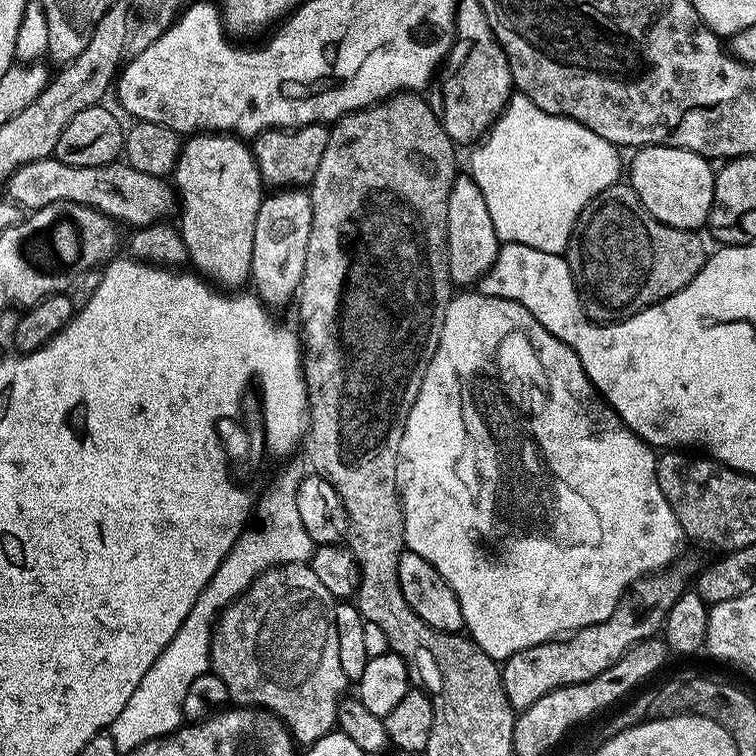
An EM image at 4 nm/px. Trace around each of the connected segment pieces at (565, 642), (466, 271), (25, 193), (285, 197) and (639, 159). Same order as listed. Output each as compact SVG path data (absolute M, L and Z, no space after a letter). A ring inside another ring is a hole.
M661 570L641 576L625 591L623 600L606 622L579 628L577 632L563 638L530 646L503 661L504 689L513 709L529 708L538 702L538 698L554 690L594 678L614 666L614 662L621 660L636 644L653 639L663 629L664 620L670 614L670 606L674 606L674 602L678 602L680 595L686 591L683 574L672 571Z
M457 175L448 199L448 269L453 285L472 286L482 281L492 269L501 247L502 241L496 237L494 222L490 222L490 210L486 210L482 190L478 190L471 175Z
M55 158L35 160L22 166L8 179L6 191L8 191L7 199L28 210L69 200L97 208L114 220L118 222L125 220L126 223L132 224L131 226L163 221L171 217L168 215L171 212L173 215L178 208L178 193L165 177L134 170L126 162L91 168L90 166L70 166Z
M276 190L265 195L258 210L258 222L254 222L254 254L252 255L251 283L256 283L255 291L261 300L269 306L293 303L299 293L300 283L306 266L306 246L310 242L312 225L312 198L304 190Z
M651 144L639 149L632 160L632 177L630 183L633 190L640 195L640 202L655 220L669 224L671 228L700 230L709 223L712 215L712 204L716 198L716 172L711 168L709 157L699 156L685 148L675 148L665 144Z

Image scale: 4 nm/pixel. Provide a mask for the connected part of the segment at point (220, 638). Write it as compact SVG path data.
M307 563L278 564L276 567L266 569L249 585L248 589L219 614L212 634L211 671L221 676L226 682L231 699L240 706L266 708L268 711L276 713L287 724L293 741L300 746L312 745L318 738L322 738L327 732L331 732L337 727L339 708L346 696L344 687L349 687L350 684L348 676L342 668L338 652L337 603L337 598L332 596L330 590L326 590L326 586L322 584L321 579L318 578L317 574L314 574L314 570Z

